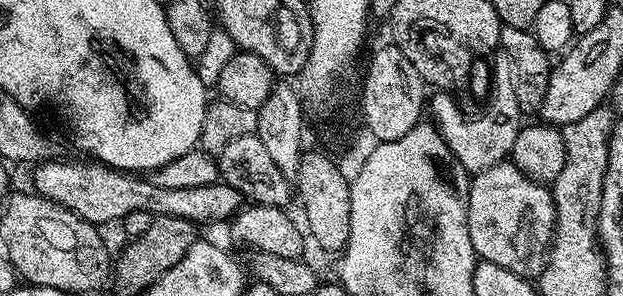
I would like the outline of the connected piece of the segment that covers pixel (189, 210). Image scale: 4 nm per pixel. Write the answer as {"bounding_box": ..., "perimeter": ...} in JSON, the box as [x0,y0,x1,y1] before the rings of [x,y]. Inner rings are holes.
{"bounding_box":[32,161,243,225],"perimeter":[[[50,161],[47,163],[36,164],[33,171],[32,190],[45,199],[55,201],[67,209],[71,209],[79,217],[83,217],[87,222],[94,225],[101,223],[113,223],[124,221],[128,215],[136,211],[146,211],[152,215],[170,215],[171,217],[183,217],[192,223],[204,225],[204,223],[221,223],[232,220],[237,212],[242,210],[243,196],[231,185],[220,181],[211,185],[199,185],[195,189],[163,189],[155,185],[152,178],[142,177],[137,173],[126,173],[118,171],[116,167],[107,167],[104,163],[96,161],[85,161],[89,163],[73,163],[74,161]]]}

